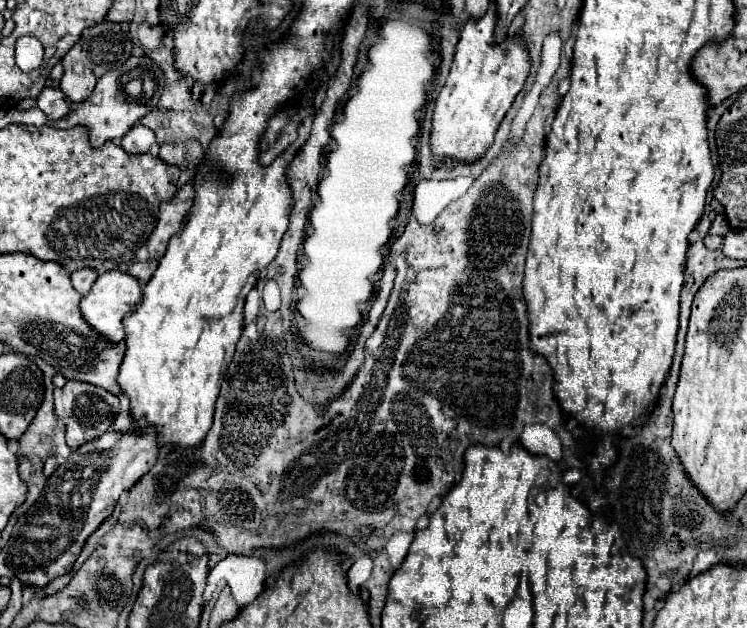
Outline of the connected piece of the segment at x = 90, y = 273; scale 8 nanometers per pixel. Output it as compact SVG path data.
M81 269L81 271L71 273L71 283L73 283L73 287L75 287L81 295L87 295L87 291L89 291L91 285L95 283L95 279L97 279L97 271L95 271L95 269Z

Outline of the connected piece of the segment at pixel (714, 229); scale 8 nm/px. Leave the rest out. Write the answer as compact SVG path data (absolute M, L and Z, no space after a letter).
M717 215L715 221L713 221L713 225L711 225L711 229L709 229L709 233L711 235L725 235L727 231L731 231L731 227L729 227L725 215Z

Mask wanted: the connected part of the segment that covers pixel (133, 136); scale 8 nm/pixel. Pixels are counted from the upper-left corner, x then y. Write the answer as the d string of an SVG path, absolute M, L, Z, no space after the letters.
M135 125L123 139L121 147L127 153L147 153L155 143L155 133L143 125Z

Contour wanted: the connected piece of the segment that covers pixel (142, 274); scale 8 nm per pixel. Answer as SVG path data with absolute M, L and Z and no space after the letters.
M149 259L149 261L133 263L133 265L127 269L127 273L129 273L131 277L135 277L141 285L145 285L145 283L151 279L151 275L155 273L155 269L157 269L157 261Z

